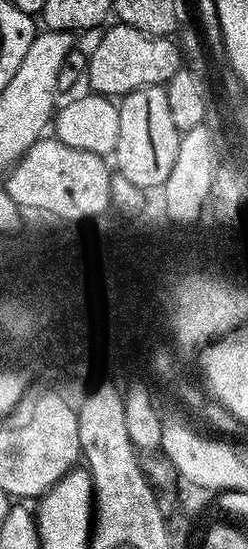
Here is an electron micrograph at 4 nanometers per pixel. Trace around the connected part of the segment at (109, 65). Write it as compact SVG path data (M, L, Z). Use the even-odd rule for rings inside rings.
M123 24L109 25L104 32L105 34L97 40L96 47L88 54L86 82L92 85L89 87L93 94L123 96L143 86L164 86L182 68L182 62L180 62L181 47L171 37L150 36L146 32L138 32L138 28L130 28Z

